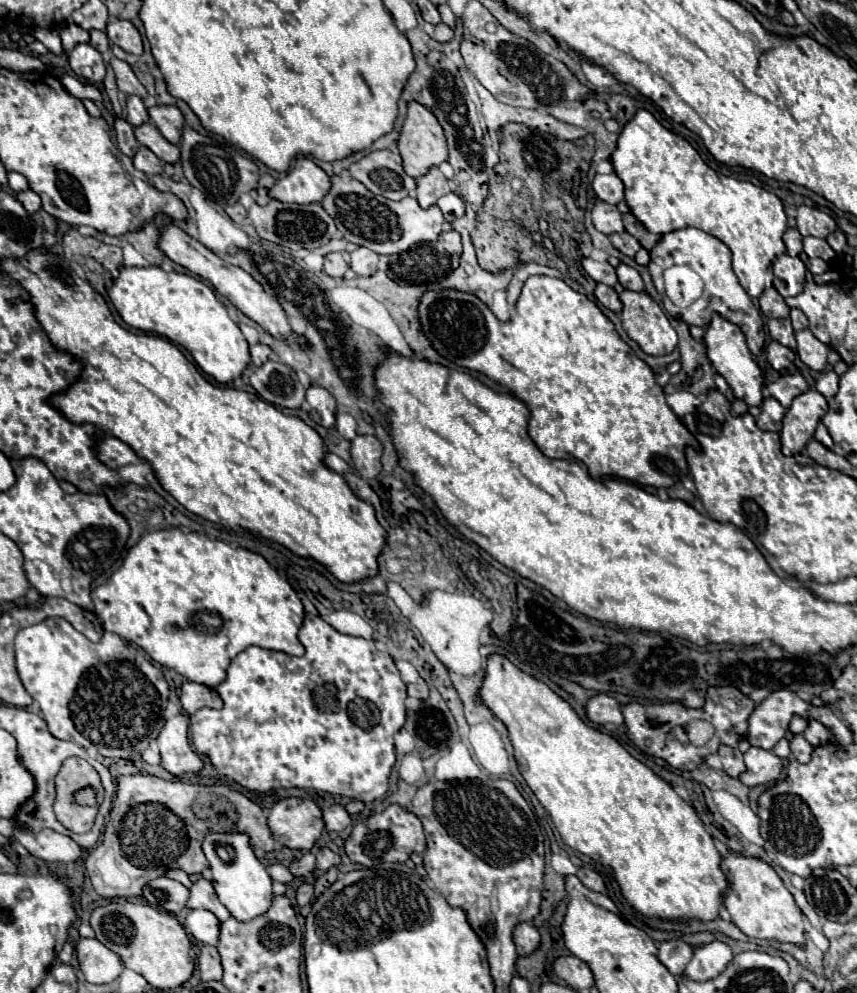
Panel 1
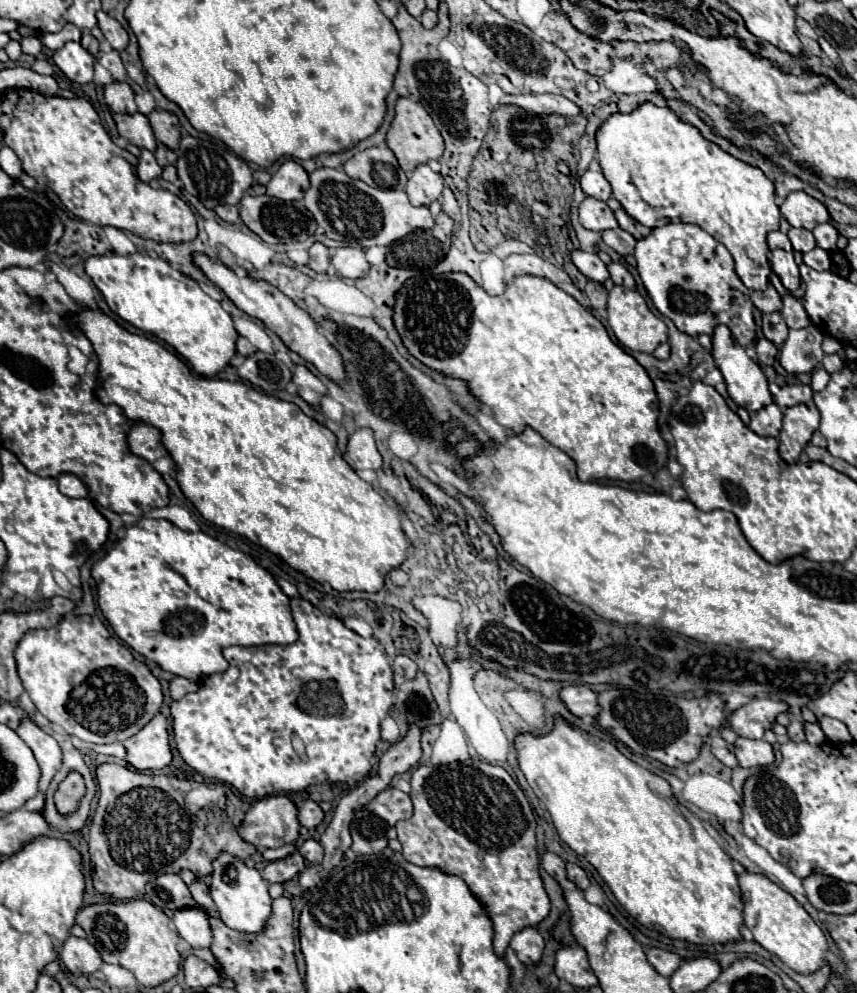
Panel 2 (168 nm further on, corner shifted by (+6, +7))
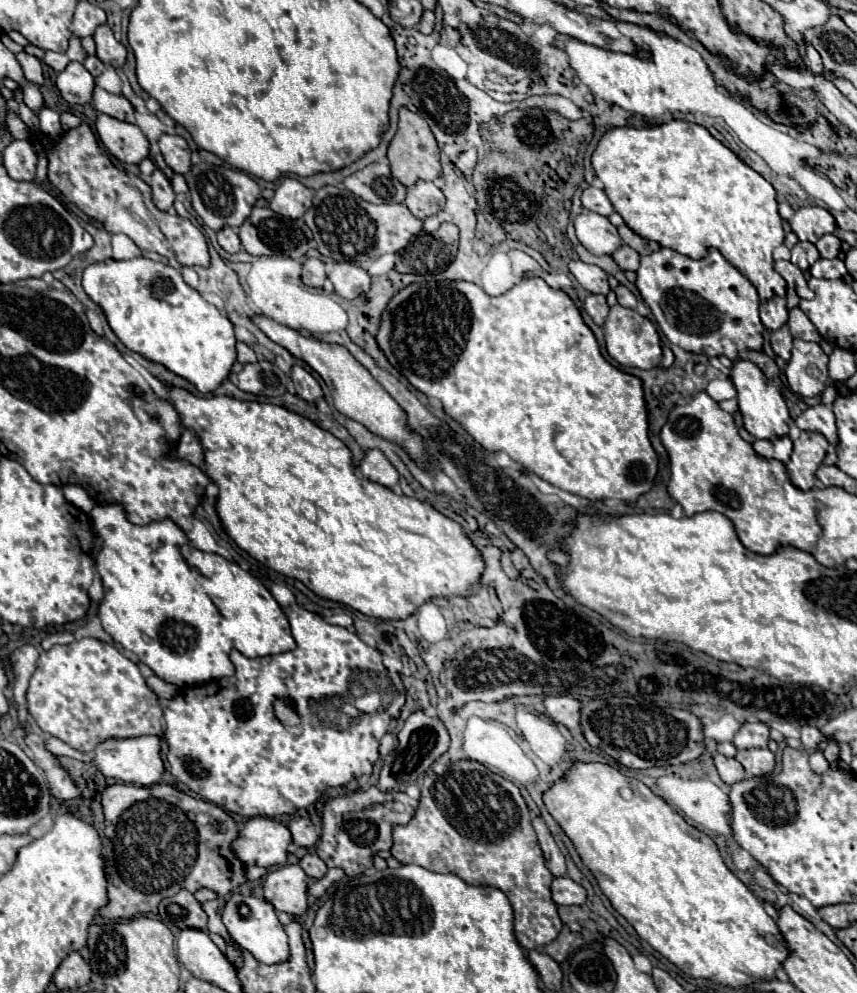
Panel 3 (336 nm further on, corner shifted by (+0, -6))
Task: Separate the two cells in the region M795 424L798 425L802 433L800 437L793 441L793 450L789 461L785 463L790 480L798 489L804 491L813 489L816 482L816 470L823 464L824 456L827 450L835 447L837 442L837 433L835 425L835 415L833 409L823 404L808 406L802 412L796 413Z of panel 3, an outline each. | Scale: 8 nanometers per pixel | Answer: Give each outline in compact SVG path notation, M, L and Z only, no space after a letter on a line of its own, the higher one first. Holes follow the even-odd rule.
M823 404L808 406L802 412L796 413L795 424L804 431L816 431L822 433L832 447L837 442L837 433L835 425L835 415L833 409Z
M801 432L800 437L793 441L793 450L785 466L793 485L806 491L815 487L816 470L823 464L826 452L832 446L822 433Z

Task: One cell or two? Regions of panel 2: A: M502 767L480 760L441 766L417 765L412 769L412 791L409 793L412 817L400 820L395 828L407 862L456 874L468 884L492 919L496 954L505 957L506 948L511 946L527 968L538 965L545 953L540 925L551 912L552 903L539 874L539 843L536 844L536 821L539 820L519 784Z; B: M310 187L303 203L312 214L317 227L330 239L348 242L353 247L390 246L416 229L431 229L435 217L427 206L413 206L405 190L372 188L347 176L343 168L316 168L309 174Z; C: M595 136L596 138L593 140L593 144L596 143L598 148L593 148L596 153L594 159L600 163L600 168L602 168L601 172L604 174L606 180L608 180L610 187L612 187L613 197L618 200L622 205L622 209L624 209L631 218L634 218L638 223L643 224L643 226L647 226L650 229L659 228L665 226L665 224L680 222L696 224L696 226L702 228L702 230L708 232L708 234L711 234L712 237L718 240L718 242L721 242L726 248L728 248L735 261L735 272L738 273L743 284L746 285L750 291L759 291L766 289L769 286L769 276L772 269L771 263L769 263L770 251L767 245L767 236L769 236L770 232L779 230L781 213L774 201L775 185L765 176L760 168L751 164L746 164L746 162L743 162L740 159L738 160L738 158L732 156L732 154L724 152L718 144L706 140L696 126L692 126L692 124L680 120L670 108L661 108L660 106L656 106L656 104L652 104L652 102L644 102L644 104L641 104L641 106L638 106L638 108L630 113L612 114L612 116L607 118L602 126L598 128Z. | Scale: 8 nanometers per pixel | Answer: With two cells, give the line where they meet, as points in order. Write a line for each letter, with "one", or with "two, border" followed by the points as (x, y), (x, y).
A: two, border (539, 928), (523, 927), (511, 938), (509, 945)
B: one
C: one

